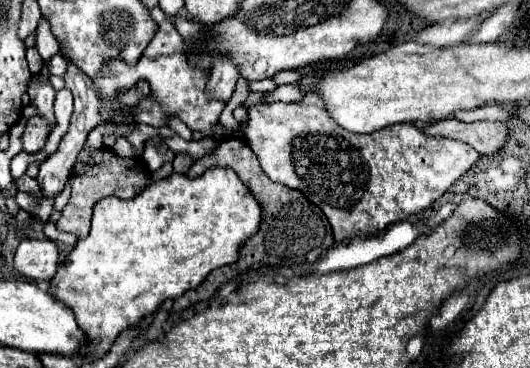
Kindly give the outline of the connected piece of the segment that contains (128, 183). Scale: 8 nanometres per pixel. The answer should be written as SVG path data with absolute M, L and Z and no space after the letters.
M99 148L99 150L91 150L89 156L93 156L89 162L77 162L71 176L69 176L69 184L71 184L71 198L69 204L63 208L61 218L57 220L57 230L61 232L71 232L77 238L85 238L89 234L89 224L91 224L91 212L93 206L107 196L119 196L119 198L131 198L137 192L141 192L147 182L151 182L151 174L145 166L141 166L141 160L137 158L121 158L117 154L113 154L107 148Z

